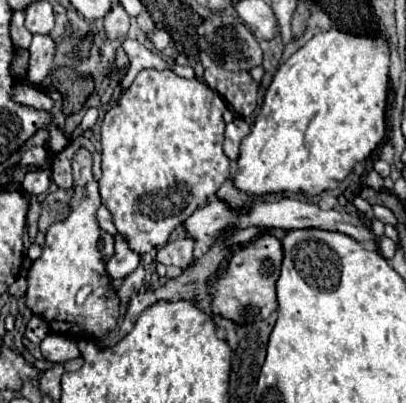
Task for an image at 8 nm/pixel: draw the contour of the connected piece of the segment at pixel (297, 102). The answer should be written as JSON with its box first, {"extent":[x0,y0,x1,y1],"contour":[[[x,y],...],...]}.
{"extent":[233,29,389,195],"contour":[[[329,29],[323,33],[317,33],[313,39],[309,39],[299,51],[295,51],[275,73],[261,111],[255,119],[255,125],[251,129],[251,133],[243,139],[241,143],[241,155],[239,155],[239,171],[233,177],[235,179],[235,187],[249,193],[249,195],[263,195],[263,193],[297,193],[303,191],[305,195],[319,195],[325,189],[335,189],[347,175],[349,171],[363,159],[367,159],[371,155],[371,151],[383,141],[387,127],[385,127],[385,105],[387,105],[387,85],[389,85],[389,39],[385,35],[353,35],[353,33],[345,33],[341,29]]]}

